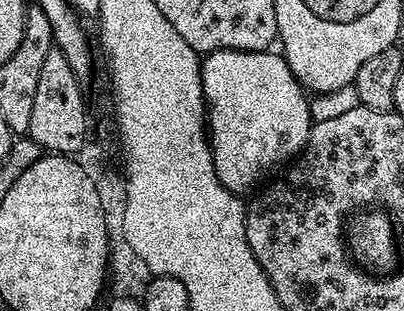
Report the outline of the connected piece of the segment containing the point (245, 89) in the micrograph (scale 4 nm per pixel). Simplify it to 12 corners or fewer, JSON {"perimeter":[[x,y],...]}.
{"perimeter":[[281,53],[202,63],[216,176],[245,195],[306,148],[307,91]]}

